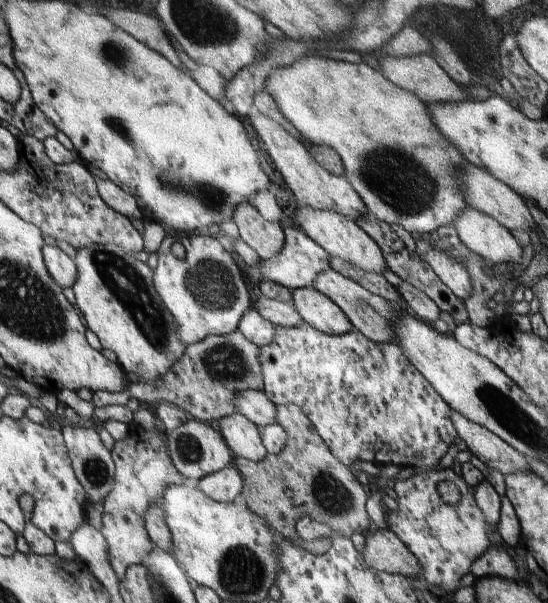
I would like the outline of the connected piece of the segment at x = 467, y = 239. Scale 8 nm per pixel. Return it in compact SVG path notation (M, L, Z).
M466 207L461 216L451 223L460 242L487 263L517 266L523 257L523 248L509 234L506 226L482 211Z

